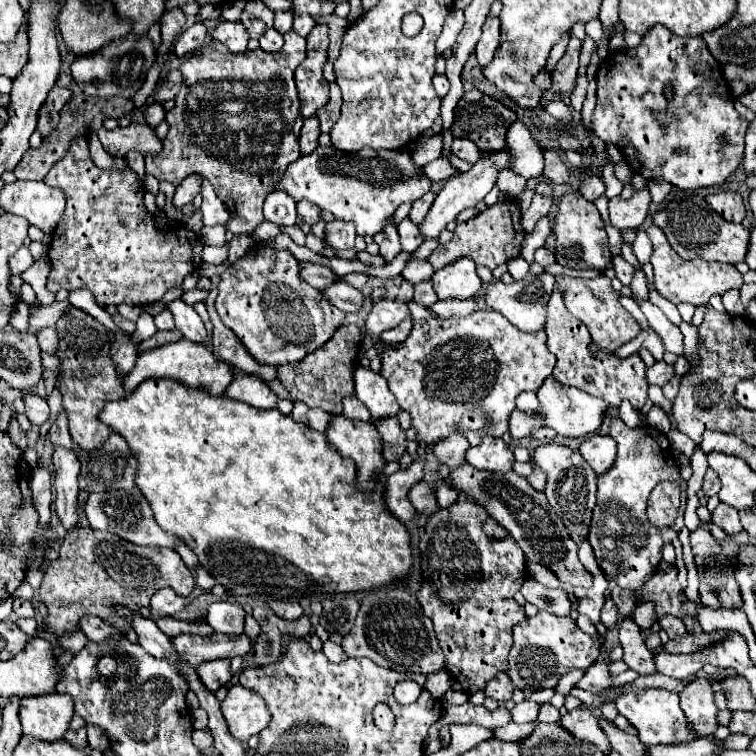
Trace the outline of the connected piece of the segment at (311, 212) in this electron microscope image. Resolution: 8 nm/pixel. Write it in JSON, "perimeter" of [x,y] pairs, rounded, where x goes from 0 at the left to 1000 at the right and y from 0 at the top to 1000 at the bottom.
{"perimeter":[[[392,266],[392,279],[394,279],[394,287],[407,298],[415,298],[423,292],[423,276],[418,276],[418,271],[410,271],[407,266]]]}

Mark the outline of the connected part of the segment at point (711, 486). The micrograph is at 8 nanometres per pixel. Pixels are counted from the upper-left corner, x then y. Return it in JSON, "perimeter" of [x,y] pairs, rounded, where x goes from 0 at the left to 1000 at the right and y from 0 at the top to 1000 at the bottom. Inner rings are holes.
{"perimeter":[[[934,623],[934,628],[931,628],[931,644],[929,644],[929,649],[934,652],[934,657],[942,657],[942,655],[950,655],[950,628],[947,628],[947,623]]]}

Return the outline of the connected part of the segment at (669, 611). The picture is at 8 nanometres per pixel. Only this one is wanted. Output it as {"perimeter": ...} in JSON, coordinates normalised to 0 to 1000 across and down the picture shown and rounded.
{"perimeter":[[[881,742],[876,750],[870,750],[870,755],[860,763],[860,769],[854,769],[847,795],[862,795],[868,800],[870,816],[876,813],[899,816],[902,811],[913,811],[921,816],[921,800],[913,798],[899,784],[897,753],[886,750]]]}

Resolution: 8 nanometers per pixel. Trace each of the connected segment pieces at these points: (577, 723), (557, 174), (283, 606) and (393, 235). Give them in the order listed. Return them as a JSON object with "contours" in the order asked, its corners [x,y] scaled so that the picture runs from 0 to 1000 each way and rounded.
{"contours":[[[[765,935],[759,940],[751,940],[746,948],[741,948],[738,956],[757,975],[778,980],[778,983],[788,985],[799,999],[807,999],[810,988],[807,988],[807,983],[802,978],[802,970],[791,959],[791,951],[775,935]]],[[[722,200],[720,213],[722,213],[720,216],[720,231],[730,242],[751,242],[751,221],[746,218],[746,213],[733,200]]],[[[357,795],[354,800],[357,800],[357,806],[360,806],[368,816],[381,819],[381,821],[394,819],[394,816],[399,813],[399,803],[397,803],[394,798],[368,798],[368,795]]],[[[513,290],[511,300],[508,300],[505,306],[508,306],[511,316],[503,321],[503,337],[508,340],[508,345],[511,345],[511,348],[516,348],[524,337],[529,337],[529,335],[532,335],[532,324],[529,324],[526,306],[524,306],[524,300],[519,298],[519,292],[516,292],[516,290]]]]}

